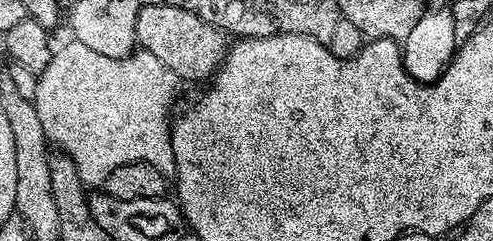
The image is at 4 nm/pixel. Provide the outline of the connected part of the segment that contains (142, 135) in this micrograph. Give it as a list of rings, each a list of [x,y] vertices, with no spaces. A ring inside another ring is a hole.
[[[68,41],[65,47],[57,46],[52,53],[50,65],[37,78],[37,93],[32,99],[38,109],[38,117],[42,120],[42,129],[46,133],[49,144],[59,149],[74,161],[78,169],[78,177],[85,188],[103,188],[106,177],[118,165],[145,163],[154,165],[165,177],[176,170],[174,149],[172,148],[172,102],[182,87],[182,81],[173,71],[166,69],[154,53],[137,49],[126,57],[106,57],[102,53],[94,53],[75,41]]]

